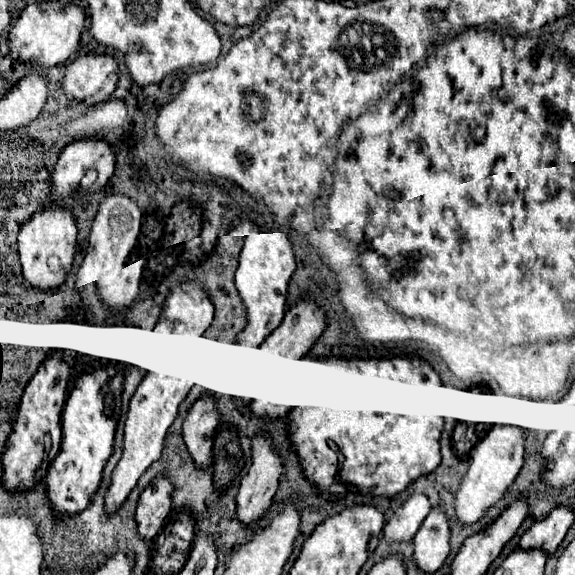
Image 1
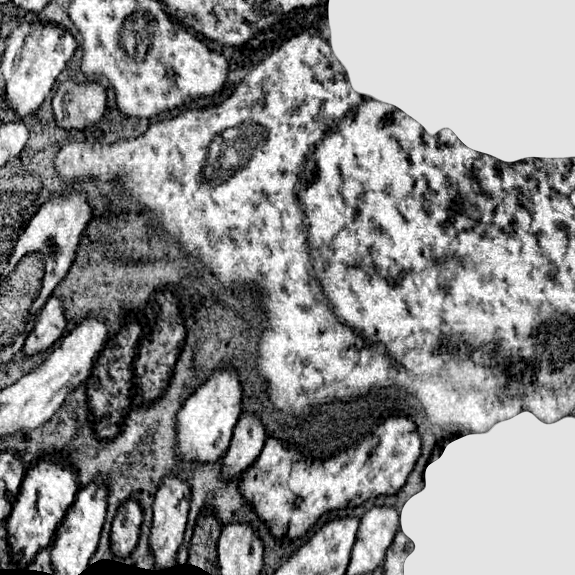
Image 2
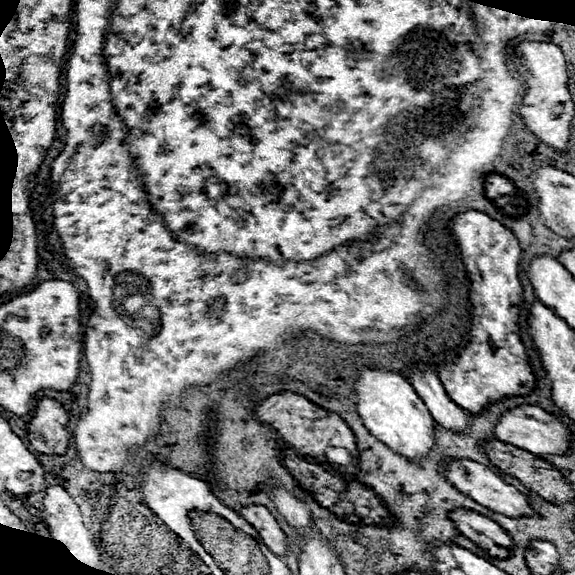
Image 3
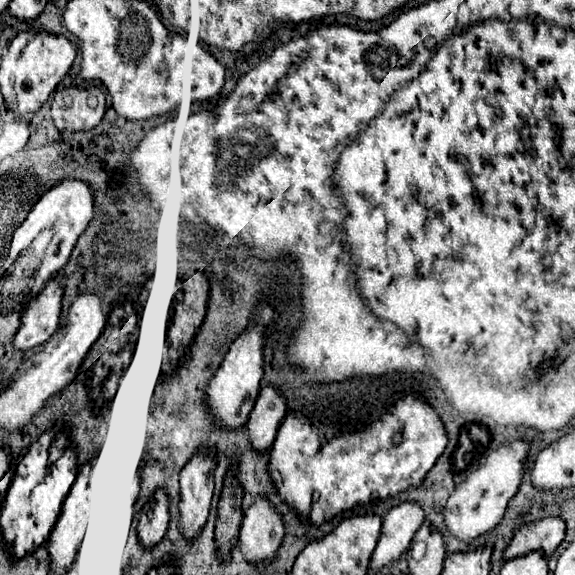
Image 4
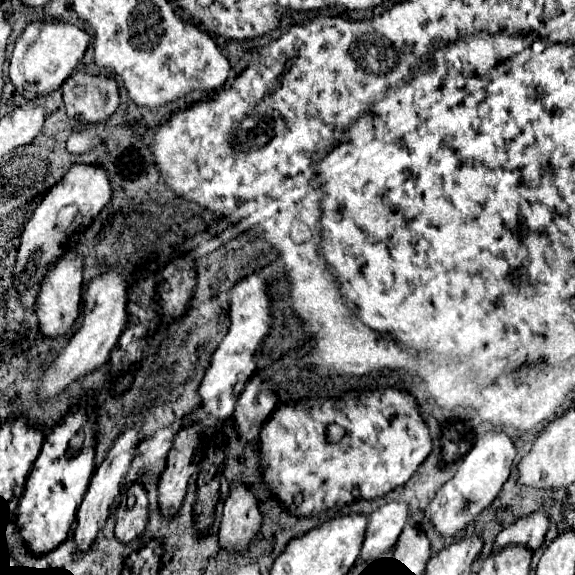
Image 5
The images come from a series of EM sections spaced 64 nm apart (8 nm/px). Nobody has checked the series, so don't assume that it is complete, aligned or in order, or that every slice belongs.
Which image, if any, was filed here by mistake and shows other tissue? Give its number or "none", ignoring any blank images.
none

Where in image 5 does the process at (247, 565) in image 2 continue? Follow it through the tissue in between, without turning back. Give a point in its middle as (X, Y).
(241, 520)

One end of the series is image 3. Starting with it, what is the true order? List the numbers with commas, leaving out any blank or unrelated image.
3, 2, 4, 5, 1

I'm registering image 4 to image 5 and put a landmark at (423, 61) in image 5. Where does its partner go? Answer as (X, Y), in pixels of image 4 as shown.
(443, 55)

